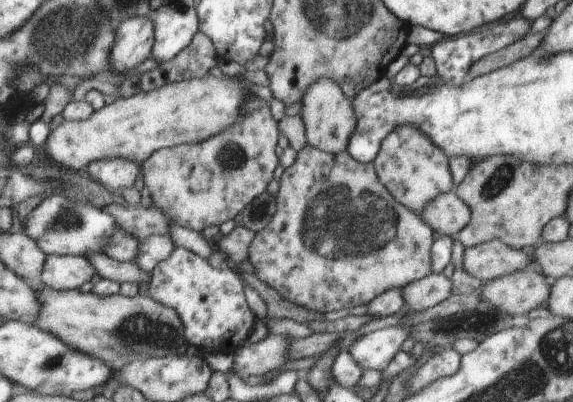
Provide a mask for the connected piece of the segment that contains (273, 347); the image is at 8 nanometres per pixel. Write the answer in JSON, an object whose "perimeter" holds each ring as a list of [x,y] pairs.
{"perimeter":[[[268,334],[266,339],[255,344],[244,344],[236,350],[230,373],[238,377],[266,375],[280,369],[286,359],[286,349],[289,347],[288,339],[283,335]]]}

